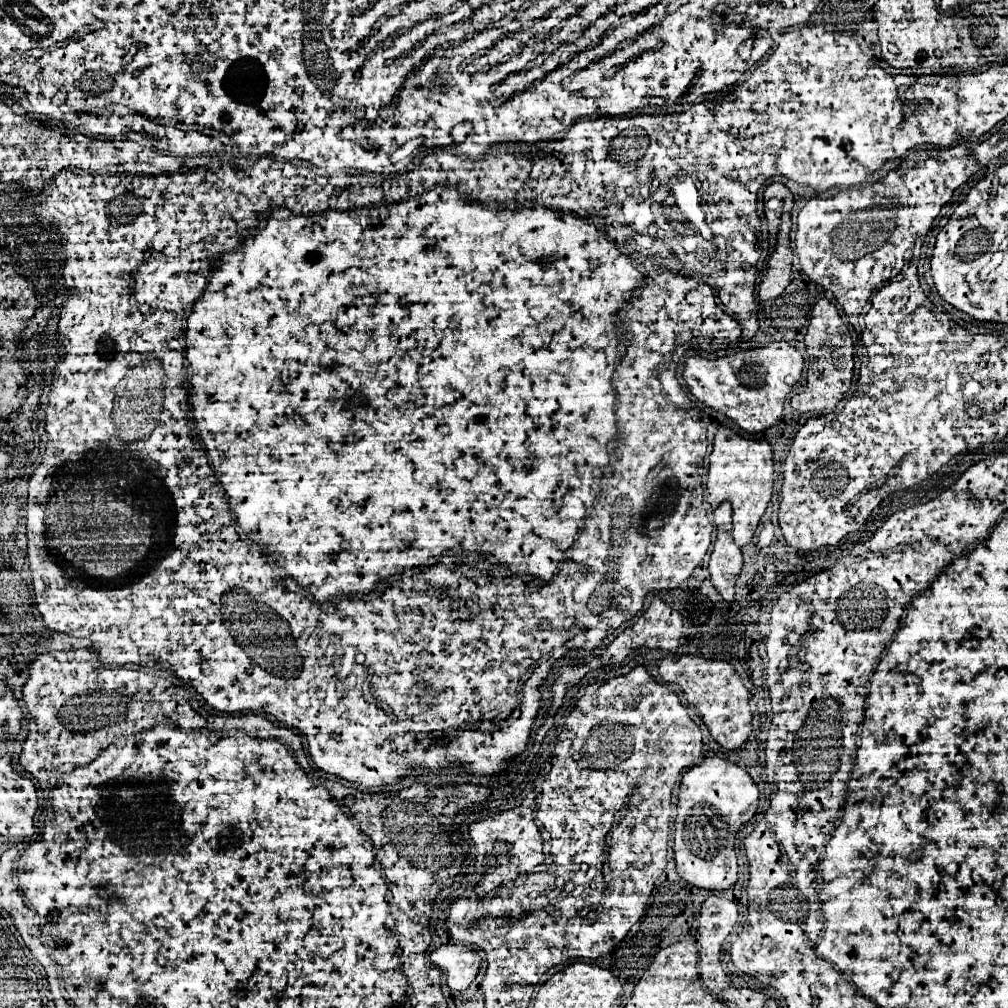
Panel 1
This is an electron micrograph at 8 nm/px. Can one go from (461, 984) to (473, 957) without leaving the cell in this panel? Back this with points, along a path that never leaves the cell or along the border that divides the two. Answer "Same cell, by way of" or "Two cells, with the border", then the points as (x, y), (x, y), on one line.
Same cell, by way of (474, 966)

